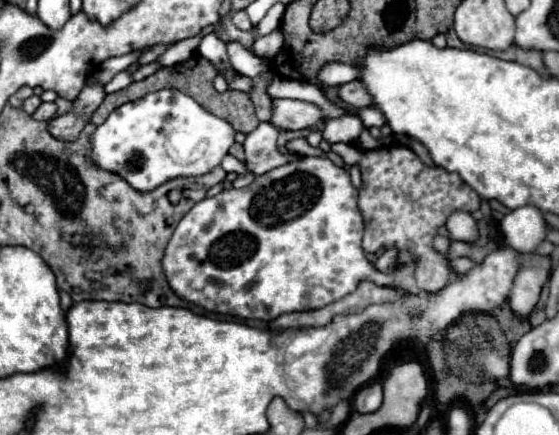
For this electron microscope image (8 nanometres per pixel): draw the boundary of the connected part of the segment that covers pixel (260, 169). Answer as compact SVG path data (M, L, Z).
M260 123L252 133L246 135L244 141L244 155L246 155L246 167L254 175L264 175L270 169L276 169L290 161L288 155L282 155L276 147L278 129L270 123Z

